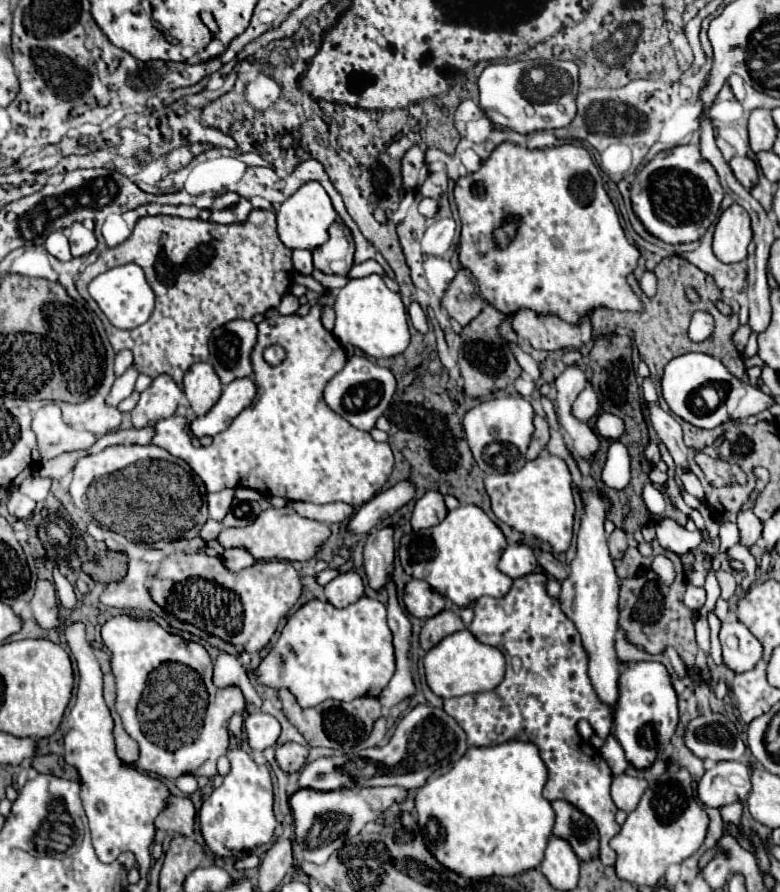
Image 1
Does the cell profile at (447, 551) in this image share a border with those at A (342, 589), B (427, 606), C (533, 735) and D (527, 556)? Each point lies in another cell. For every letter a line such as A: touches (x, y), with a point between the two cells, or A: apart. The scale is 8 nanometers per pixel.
A: apart
B: touches (429, 585)
C: touches (495, 597)
D: touches (499, 568)

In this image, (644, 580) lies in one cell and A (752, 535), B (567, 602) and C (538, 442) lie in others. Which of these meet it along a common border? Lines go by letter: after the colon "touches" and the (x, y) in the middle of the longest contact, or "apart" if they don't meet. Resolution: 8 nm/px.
A: apart
B: touches (618, 595)
C: apart

